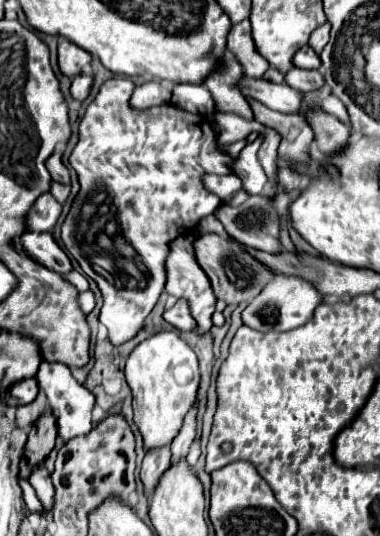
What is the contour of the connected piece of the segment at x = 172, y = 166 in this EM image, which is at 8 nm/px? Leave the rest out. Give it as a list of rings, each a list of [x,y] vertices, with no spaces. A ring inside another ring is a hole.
[[[110,78],[102,84],[96,100],[86,108],[80,122],[80,140],[70,156],[70,164],[78,172],[82,188],[62,226],[62,242],[66,250],[78,260],[84,274],[98,284],[104,296],[100,322],[108,328],[108,340],[114,346],[126,344],[144,328],[146,316],[152,312],[164,290],[164,260],[170,252],[170,242],[180,234],[194,230],[200,218],[212,214],[222,204],[216,194],[206,190],[202,176],[230,174],[232,162],[230,156],[218,150],[216,134],[204,116],[182,112],[182,108],[174,108],[172,104],[134,110],[130,108],[132,90],[132,80]],[[98,252],[108,252],[108,256],[98,258],[102,256]]]

